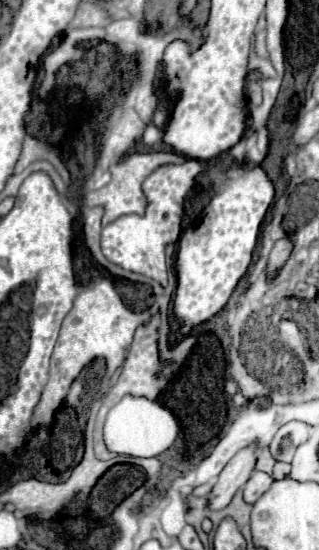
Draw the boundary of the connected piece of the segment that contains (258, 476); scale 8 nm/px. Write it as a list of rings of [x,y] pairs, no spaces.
[[[256,471],[256,473],[248,479],[248,483],[246,483],[246,487],[244,487],[244,501],[250,503],[250,505],[254,505],[254,503],[260,499],[260,495],[270,489],[272,483],[274,483],[274,479],[272,479],[270,475]]]

